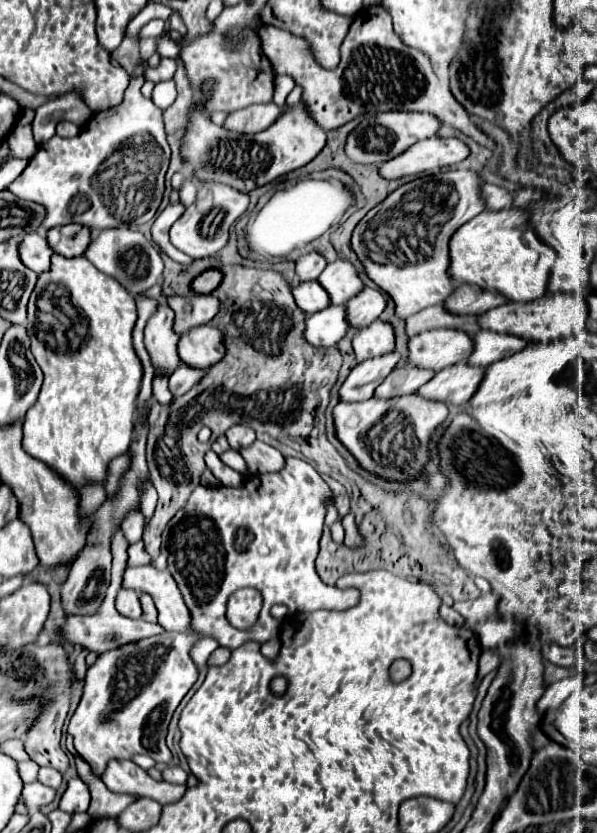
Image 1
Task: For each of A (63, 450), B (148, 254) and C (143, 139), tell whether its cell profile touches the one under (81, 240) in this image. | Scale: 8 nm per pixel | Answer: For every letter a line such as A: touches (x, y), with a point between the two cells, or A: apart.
A: touches (68, 257)
B: touches (89, 242)
C: touches (70, 223)

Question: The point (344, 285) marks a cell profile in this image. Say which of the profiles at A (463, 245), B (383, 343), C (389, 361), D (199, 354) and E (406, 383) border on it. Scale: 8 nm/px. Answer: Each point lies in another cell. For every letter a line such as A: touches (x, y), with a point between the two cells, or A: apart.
A: apart
B: apart
C: apart
D: apart
E: apart

